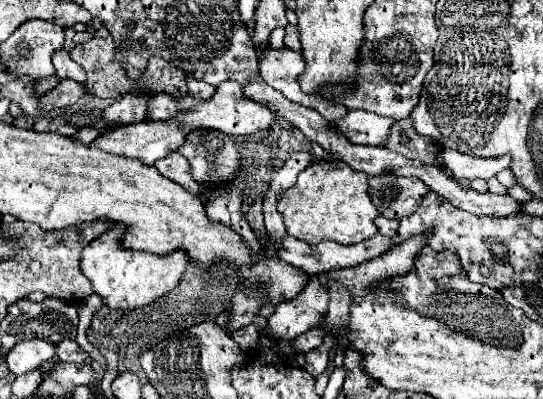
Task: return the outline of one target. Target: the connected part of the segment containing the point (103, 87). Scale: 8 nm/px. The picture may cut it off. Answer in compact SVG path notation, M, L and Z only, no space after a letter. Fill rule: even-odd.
M111 36L87 40L71 50L71 58L87 72L87 90L99 98L119 98L127 92L137 92L141 86L137 80L127 80L127 72L115 60L115 52L119 48L115 48Z

